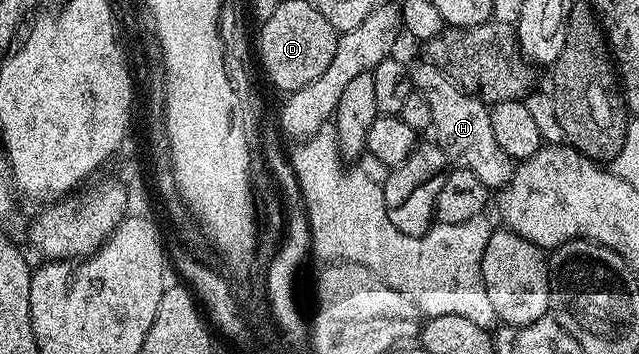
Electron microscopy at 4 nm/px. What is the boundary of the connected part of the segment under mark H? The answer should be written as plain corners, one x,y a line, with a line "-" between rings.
421,59
410,69
412,75
412,88
421,93
430,103
430,119
432,120
431,136
434,135
435,144
439,145
455,168
474,171
478,179
490,191
499,191
508,184
512,178
514,162
502,147
498,147
494,139
494,131
490,128
489,106
470,94
462,93
453,85
451,78
447,77
427,59

